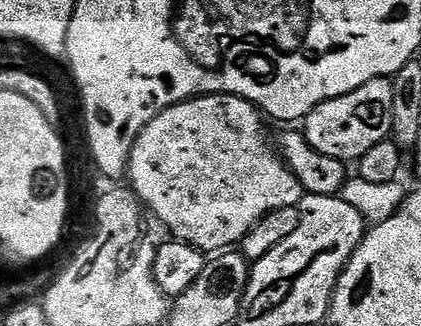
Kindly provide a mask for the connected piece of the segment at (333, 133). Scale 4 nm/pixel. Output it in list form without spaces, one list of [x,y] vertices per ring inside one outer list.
[[[383,78],[373,80],[340,98],[332,98],[313,108],[304,121],[306,140],[320,154],[343,162],[357,162],[376,142],[387,139],[392,133],[393,83]]]

